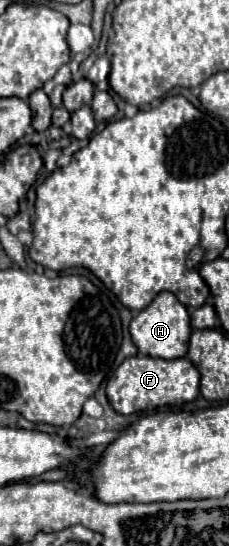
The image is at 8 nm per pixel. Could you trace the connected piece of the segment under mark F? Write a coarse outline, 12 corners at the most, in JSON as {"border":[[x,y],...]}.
{"border":[[127,357],[107,381],[121,415],[199,395],[189,359]]}

